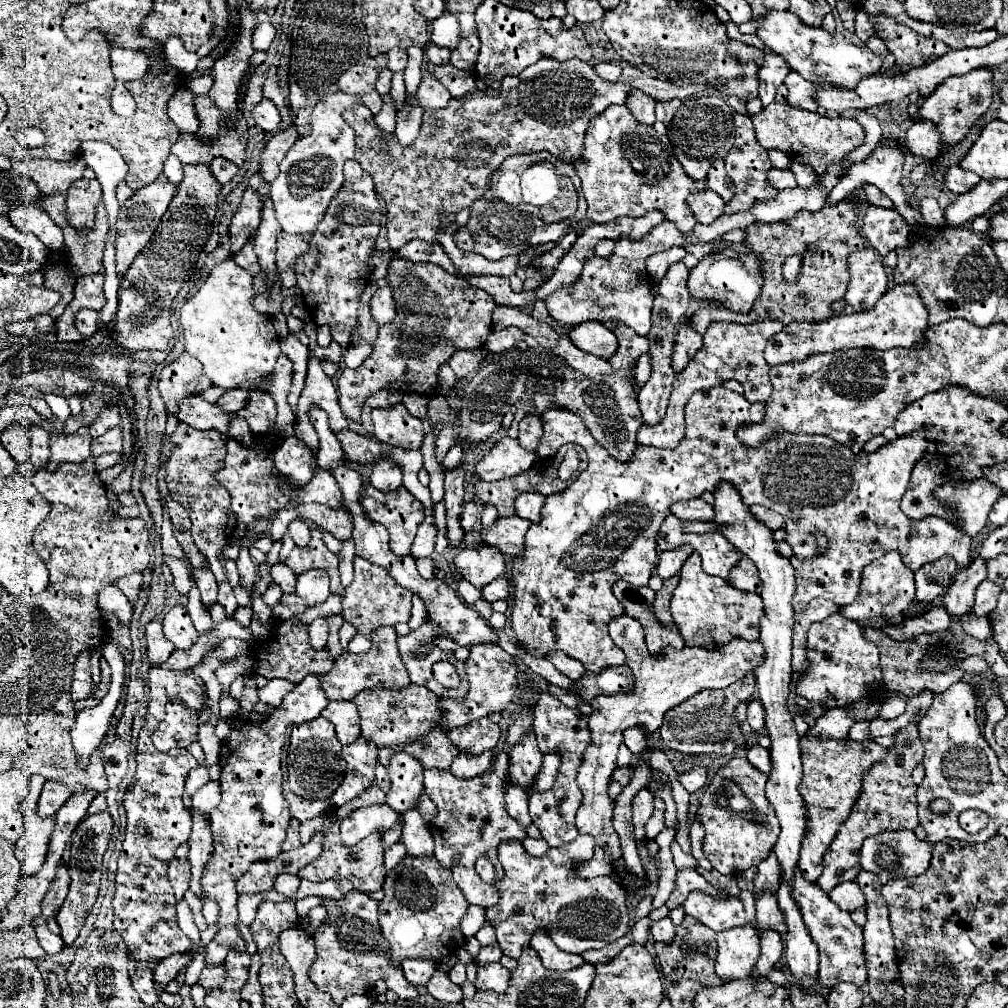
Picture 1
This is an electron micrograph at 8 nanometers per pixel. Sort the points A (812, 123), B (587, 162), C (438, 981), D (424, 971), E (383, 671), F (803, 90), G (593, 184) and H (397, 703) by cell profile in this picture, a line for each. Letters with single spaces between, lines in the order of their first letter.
A
B G
C
D
E
F
H

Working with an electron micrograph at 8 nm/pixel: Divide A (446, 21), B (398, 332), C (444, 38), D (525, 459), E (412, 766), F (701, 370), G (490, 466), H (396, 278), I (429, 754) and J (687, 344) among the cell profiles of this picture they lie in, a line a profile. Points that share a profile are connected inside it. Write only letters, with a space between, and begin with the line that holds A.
A C
B H
D G
E
F
I
J

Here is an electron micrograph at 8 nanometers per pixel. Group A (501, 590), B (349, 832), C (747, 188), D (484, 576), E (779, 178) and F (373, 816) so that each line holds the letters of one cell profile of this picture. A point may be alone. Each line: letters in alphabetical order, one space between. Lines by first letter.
A
B F
C
D
E

